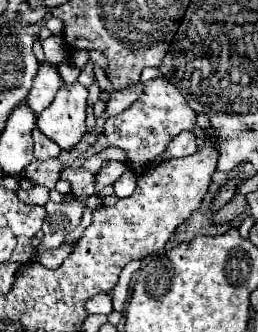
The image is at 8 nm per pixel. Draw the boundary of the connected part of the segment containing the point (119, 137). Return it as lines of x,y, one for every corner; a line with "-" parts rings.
152,79
144,83
144,95
126,111
120,115
110,117
104,123
104,135
110,145
120,147
128,153
128,161
138,169
144,171
148,169
150,161
156,159
168,143
180,133
180,131
192,131
196,127
196,113
190,109
186,97
166,79

